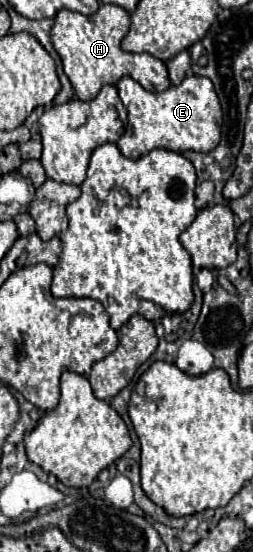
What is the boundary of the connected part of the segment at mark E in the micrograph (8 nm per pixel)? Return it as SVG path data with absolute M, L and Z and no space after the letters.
M189 75L181 85L169 87L163 93L145 91L131 77L121 77L117 83L119 97L129 113L125 133L117 141L119 151L129 159L139 159L153 149L169 151L201 151L209 153L221 141L223 113L215 89L207 77Z

